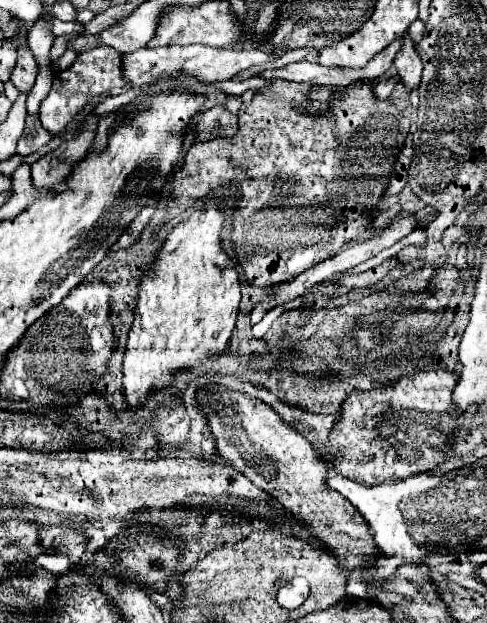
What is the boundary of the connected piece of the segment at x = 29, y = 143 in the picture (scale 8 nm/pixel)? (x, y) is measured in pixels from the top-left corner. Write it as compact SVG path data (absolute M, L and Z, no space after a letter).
M28 116L26 118L26 128L24 128L22 136L18 138L18 154L22 154L22 156L34 154L42 146L46 146L50 140L52 140L52 136L42 126L40 118L38 116Z

